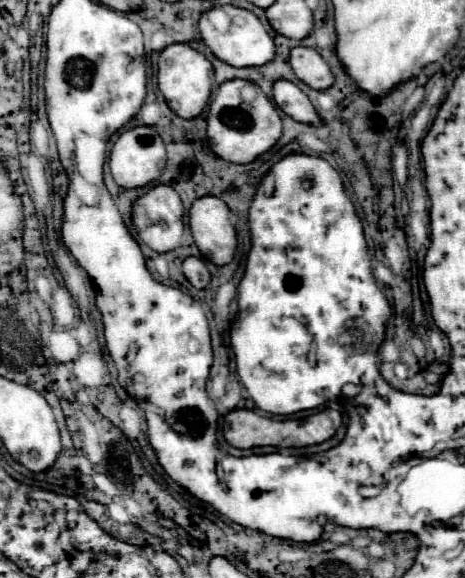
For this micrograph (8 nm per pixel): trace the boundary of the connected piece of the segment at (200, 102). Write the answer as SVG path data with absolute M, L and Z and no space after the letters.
M175 43L161 51L159 55L159 91L167 99L169 107L183 119L199 117L209 101L213 87L213 65L203 53L187 43Z

